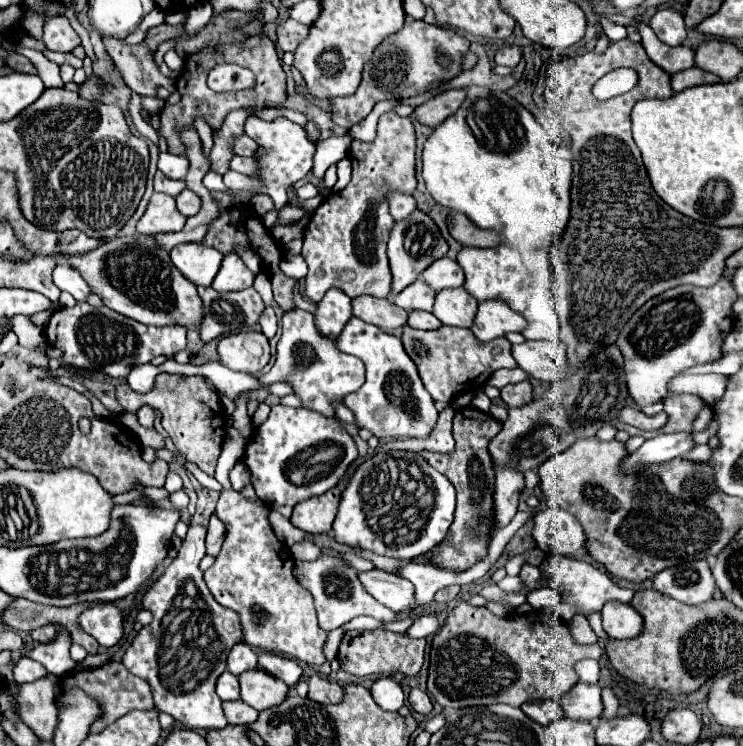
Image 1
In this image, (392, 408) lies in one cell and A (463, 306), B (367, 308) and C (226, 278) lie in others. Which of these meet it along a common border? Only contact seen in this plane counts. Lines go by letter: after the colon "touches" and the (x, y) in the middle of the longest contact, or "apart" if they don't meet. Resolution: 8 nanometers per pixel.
A: apart
B: touches (372, 324)
C: apart

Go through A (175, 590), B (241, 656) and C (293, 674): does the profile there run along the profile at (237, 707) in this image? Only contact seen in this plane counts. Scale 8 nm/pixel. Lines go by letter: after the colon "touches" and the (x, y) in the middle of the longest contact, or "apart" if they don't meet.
A: touches (224, 713)
B: apart
C: apart

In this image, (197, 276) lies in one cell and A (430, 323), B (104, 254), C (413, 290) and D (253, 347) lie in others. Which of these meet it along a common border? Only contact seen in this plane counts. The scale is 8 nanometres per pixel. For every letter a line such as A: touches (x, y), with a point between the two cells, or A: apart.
A: apart
B: touches (180, 271)
C: apart
D: apart

